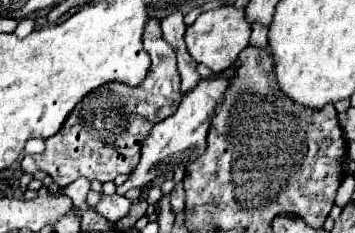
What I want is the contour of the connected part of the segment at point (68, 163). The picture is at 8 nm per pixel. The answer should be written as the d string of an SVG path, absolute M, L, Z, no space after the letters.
M152 18L144 34L144 50L152 58L150 74L142 86L130 88L120 82L110 82L110 86L98 88L94 94L88 94L70 114L70 120L64 122L64 128L46 140L46 150L42 154L28 154L22 160L22 172L34 174L38 170L46 172L60 188L72 184L76 178L86 176L88 180L108 182L118 174L130 174L138 164L138 150L150 128L164 118L172 116L178 108L180 94L180 76L176 70L176 52L162 38L160 22Z

